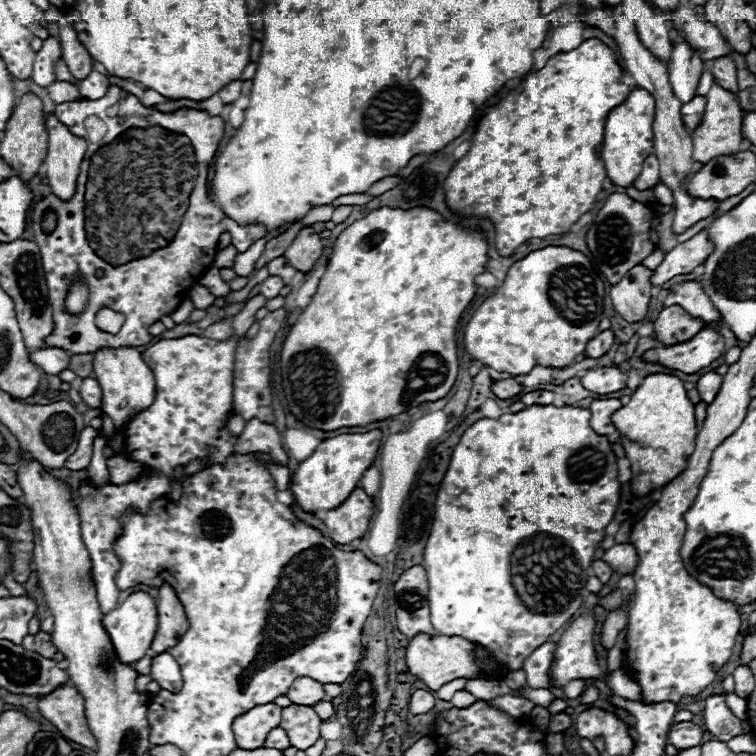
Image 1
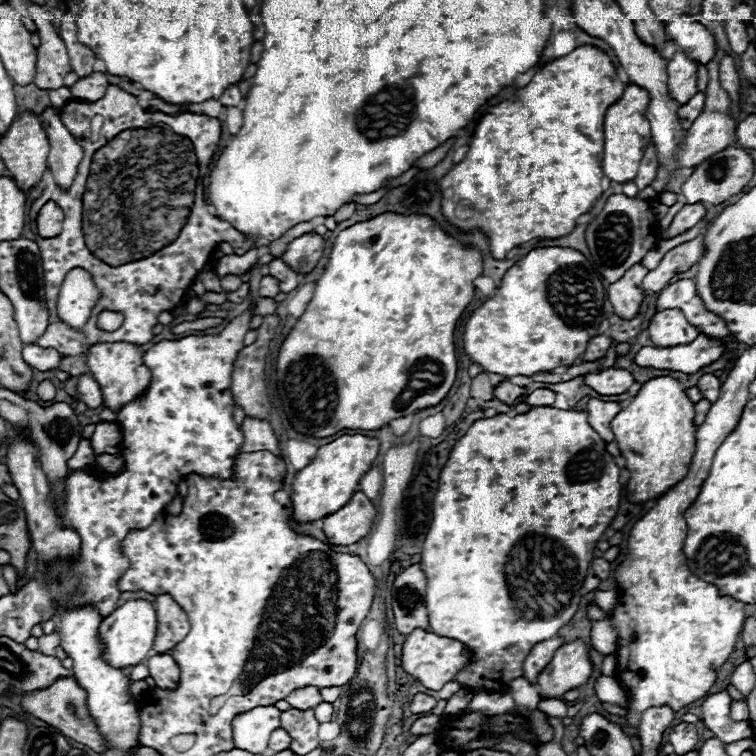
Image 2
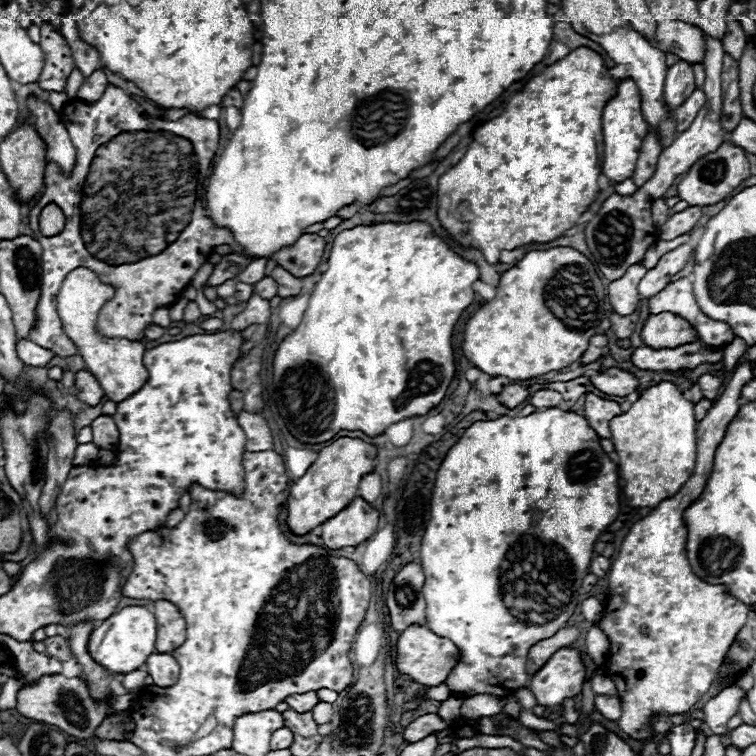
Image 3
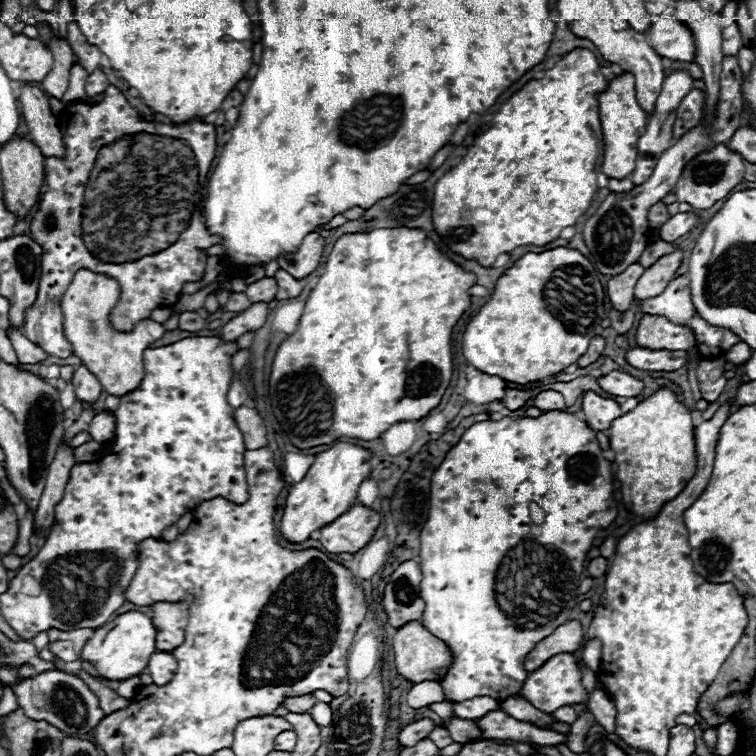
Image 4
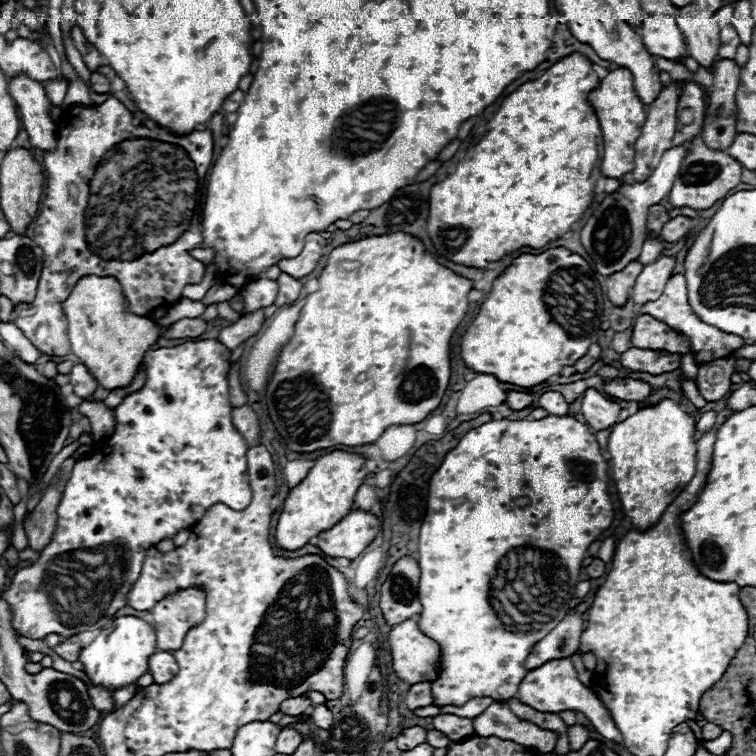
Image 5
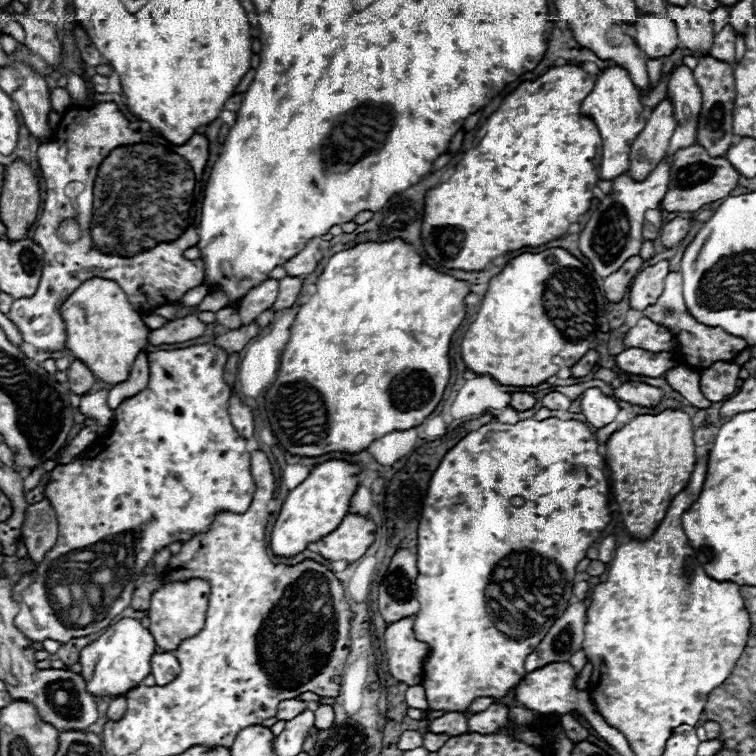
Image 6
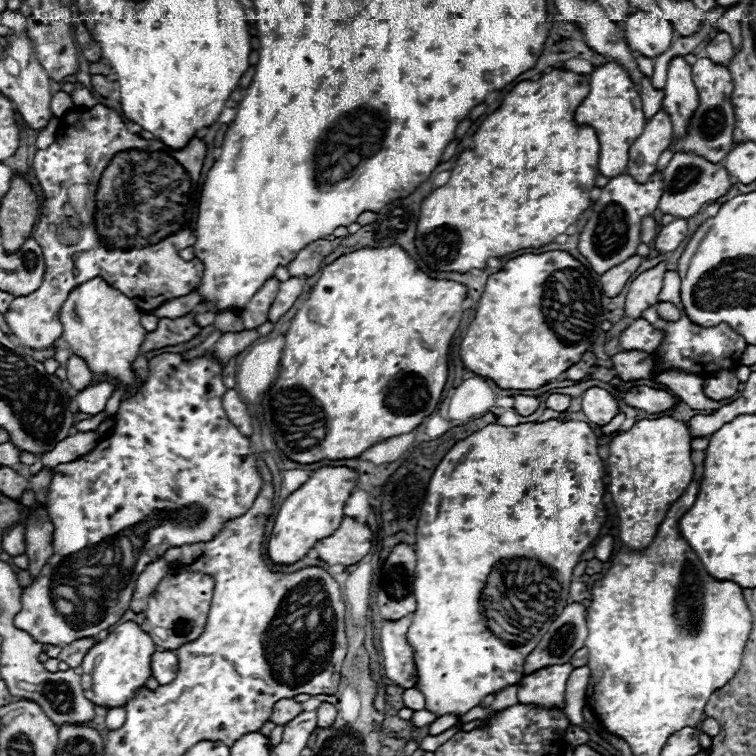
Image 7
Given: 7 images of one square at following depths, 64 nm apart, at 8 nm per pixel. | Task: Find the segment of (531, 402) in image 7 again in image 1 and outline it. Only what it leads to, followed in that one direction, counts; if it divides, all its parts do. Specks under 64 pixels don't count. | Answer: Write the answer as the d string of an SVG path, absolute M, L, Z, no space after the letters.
M506 378L506 380L498 380L492 384L492 392L500 398L500 400L510 400L514 396L518 396L522 392L522 386L514 380L514 378Z

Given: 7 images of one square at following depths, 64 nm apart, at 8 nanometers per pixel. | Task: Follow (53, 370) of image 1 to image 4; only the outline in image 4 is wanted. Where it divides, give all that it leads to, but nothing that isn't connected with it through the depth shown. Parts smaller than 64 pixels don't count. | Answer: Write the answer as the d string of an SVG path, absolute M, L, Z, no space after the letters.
M10 326L10 330L8 330L6 334L8 334L8 338L10 338L10 342L12 342L14 350L16 350L16 356L18 356L18 362L20 362L20 364L38 364L40 360L44 360L44 358L48 356L40 346L32 344L32 342L30 342L20 330L16 330L14 326Z

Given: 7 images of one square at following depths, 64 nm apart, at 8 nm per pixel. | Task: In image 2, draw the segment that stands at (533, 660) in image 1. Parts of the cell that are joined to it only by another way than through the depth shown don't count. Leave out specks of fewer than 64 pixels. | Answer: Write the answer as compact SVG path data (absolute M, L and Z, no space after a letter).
M554 636L554 638L550 638L550 640L546 640L546 642L538 642L538 646L534 646L532 650L530 650L530 654L526 656L526 662L524 662L524 676L526 676L526 680L528 682L536 682L536 678L538 678L538 674L546 668L546 664L552 660L552 656L554 656L554 652L556 652L556 640L564 640L564 638L560 638L560 636Z

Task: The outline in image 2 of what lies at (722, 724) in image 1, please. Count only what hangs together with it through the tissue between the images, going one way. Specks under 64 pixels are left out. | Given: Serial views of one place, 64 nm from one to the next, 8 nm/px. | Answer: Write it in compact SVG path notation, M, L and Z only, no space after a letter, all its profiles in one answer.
M728 690L708 696L702 704L702 720L706 728L712 730L714 736L724 744L754 738L754 730L752 735L752 724L748 720L734 722L730 718L730 706L732 706L732 696L728 694Z

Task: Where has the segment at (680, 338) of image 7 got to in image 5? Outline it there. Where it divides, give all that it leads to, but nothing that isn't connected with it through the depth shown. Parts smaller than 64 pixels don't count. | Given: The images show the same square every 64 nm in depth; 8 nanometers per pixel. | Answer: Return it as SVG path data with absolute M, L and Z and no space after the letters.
M674 274L668 278L666 286L664 286L664 294L656 300L656 302L648 302L640 308L642 314L650 314L652 318L658 318L660 322L666 322L668 326L674 326L674 330L678 330L680 334L686 334L686 338L690 340L690 354L694 356L696 364L708 364L712 360L718 358L730 358L738 348L742 348L746 342L734 334L722 332L714 326L704 324L690 308L688 298L686 298L686 280L684 274Z

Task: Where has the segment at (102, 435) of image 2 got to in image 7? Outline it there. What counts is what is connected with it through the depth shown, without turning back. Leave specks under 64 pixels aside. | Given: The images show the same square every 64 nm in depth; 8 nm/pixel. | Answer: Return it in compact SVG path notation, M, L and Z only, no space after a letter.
M100 380L96 384L90 384L86 386L82 392L76 394L76 404L78 404L78 410L84 412L84 414L98 414L104 410L108 398L114 394L116 386L106 382L106 380Z

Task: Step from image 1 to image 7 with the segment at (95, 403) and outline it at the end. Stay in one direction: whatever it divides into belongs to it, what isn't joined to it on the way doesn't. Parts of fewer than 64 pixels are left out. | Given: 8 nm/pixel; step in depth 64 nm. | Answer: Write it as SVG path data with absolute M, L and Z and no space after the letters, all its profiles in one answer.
M70 356L68 358L66 372L68 372L68 382L76 390L84 390L92 382L92 372L90 372L88 364L80 356Z

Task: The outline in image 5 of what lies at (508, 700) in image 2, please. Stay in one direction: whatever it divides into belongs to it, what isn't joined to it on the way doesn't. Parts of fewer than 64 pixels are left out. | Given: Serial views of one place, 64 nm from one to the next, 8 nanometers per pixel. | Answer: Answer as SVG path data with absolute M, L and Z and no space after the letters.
M490 697L472 698L470 702L466 702L464 706L444 706L440 710L440 714L458 714L464 718L476 718L478 714L482 714L494 700Z

